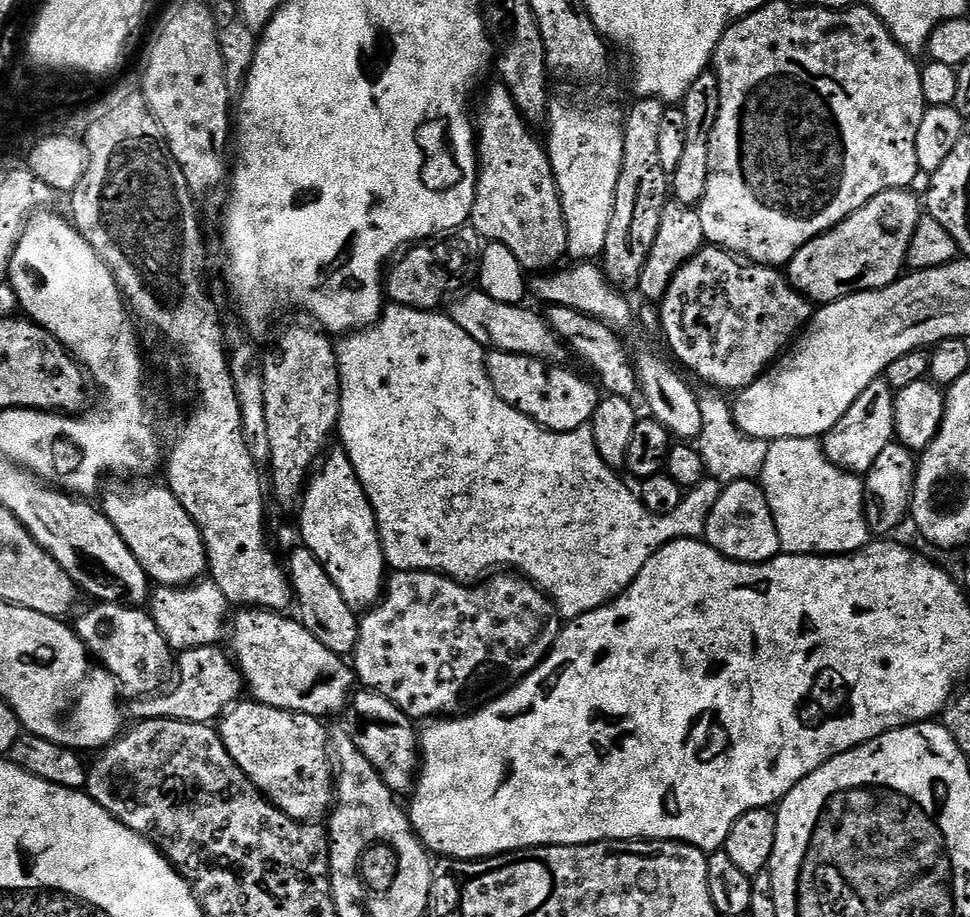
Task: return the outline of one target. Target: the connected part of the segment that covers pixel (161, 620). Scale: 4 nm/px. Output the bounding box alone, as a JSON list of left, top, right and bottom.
[150,578,230,654]

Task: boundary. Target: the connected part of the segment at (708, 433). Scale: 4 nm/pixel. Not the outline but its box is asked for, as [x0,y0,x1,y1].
[695,385,771,486]

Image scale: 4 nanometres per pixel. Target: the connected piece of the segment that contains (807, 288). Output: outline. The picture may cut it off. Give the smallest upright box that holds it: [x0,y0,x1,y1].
[786,188,922,305]

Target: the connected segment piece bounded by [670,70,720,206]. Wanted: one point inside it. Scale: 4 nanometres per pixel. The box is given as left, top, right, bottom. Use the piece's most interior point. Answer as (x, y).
(701, 103)

